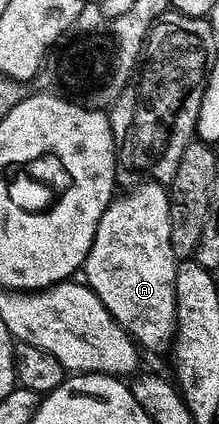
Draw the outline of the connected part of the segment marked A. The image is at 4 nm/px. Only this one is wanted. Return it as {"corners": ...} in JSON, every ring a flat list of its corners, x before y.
{"corners":[[140,183,129,193,113,196,96,228,94,243,82,266,83,280,102,299,112,316,137,346,169,348,176,331,176,267,178,259,170,243,170,193,160,183]]}

